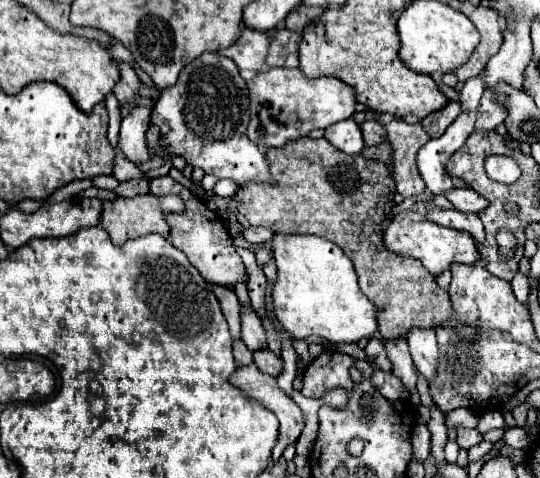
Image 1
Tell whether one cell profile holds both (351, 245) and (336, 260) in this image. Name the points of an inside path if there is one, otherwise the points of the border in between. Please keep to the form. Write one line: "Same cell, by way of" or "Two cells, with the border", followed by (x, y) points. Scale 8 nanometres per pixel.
Two cells, with the border (288, 235), (317, 235), (318, 237), (329, 239), (332, 243), (336, 243), (352, 261), (362, 293), (369, 297), (370, 301), (373, 301)

